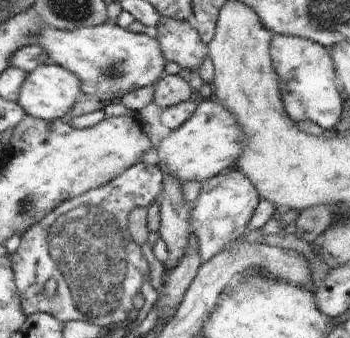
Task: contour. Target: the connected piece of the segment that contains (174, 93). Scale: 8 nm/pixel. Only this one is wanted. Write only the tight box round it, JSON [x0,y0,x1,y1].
[152,74,196,109]

